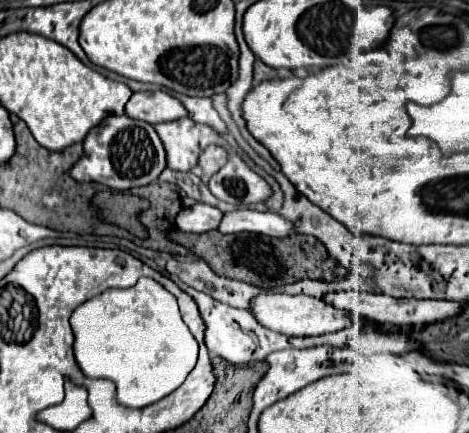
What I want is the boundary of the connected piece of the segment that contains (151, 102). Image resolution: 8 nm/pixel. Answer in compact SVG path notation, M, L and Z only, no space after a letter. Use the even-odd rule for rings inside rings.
M142 91L130 97L126 103L126 115L156 125L162 121L176 121L186 117L186 109L166 91Z

